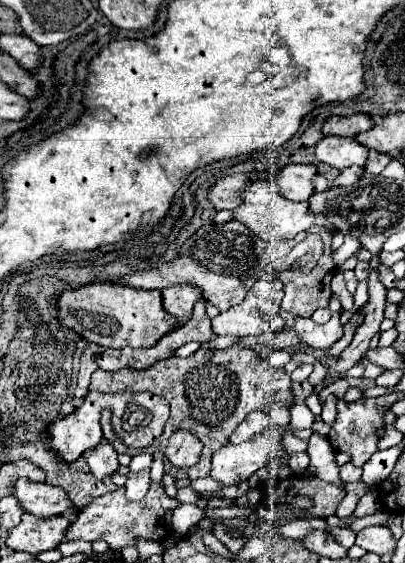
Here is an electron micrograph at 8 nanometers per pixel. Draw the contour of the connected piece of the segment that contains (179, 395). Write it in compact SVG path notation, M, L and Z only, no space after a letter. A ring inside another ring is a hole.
M237 345L227 349L199 349L193 357L187 357L187 359L171 357L165 361L157 361L147 371L139 371L139 373L131 369L121 369L115 373L97 369L91 377L89 391L149 391L149 393L163 395L171 405L171 417L165 425L163 434L152 446L145 449L131 449L123 445L118 437L113 435L113 429L109 423L109 417L111 417L109 409L105 409L101 417L101 429L103 429L103 439L110 443L118 454L126 453L131 457L141 452L153 454L162 450L161 453L164 453L173 431L179 431L179 429L191 431L203 443L199 462L193 467L182 469L173 467L168 460L164 460L164 470L169 471L177 479L187 479L187 477L195 479L195 477L203 477L205 473L209 475L211 455L217 449L227 445L229 435L251 411L255 409L265 411L269 409L271 403L287 401L293 397L291 379L285 373L285 369L277 369L269 361L263 361L261 357L257 357L255 351L241 349ZM185 381L189 381L189 399L187 399Z

